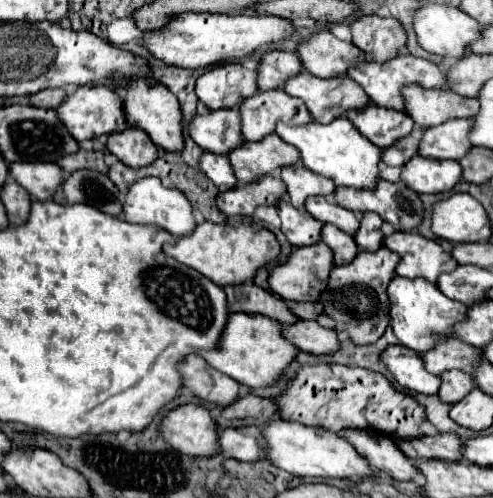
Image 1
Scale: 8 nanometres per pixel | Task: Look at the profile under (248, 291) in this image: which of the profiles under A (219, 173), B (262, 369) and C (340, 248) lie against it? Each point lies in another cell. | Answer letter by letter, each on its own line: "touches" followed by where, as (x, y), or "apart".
A: apart
B: touches (259, 314)
C: apart

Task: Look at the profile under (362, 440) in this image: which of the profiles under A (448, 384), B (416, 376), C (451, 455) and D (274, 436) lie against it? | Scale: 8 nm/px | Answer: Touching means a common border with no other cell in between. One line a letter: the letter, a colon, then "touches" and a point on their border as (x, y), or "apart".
A: apart
B: apart
C: touches (404, 454)
D: touches (359, 453)

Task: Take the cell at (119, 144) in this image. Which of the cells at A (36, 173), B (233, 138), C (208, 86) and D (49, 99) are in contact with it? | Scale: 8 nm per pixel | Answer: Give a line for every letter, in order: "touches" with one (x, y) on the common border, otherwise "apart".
A: apart
B: apart
C: apart
D: apart

